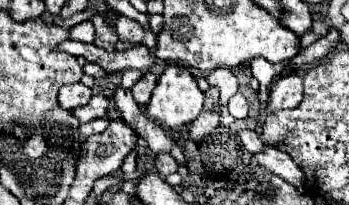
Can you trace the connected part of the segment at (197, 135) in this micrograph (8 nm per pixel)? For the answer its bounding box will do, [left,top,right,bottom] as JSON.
[189,109,219,141]

